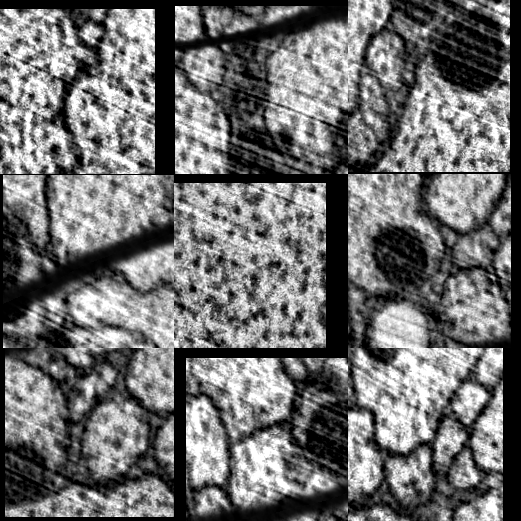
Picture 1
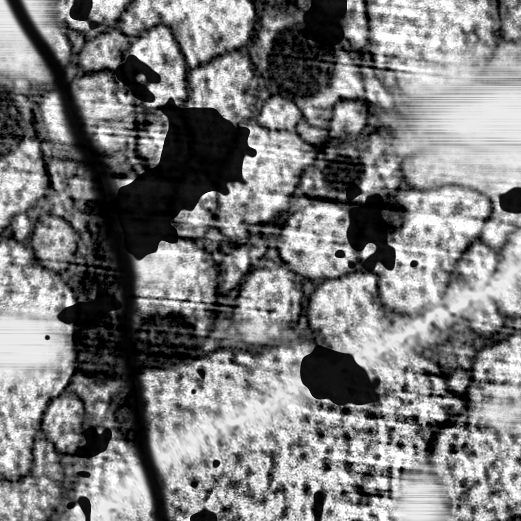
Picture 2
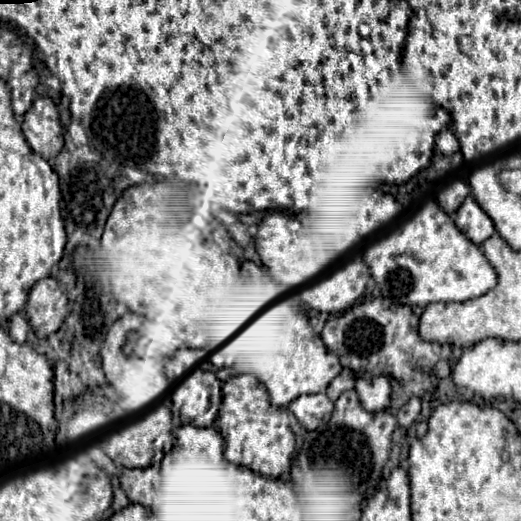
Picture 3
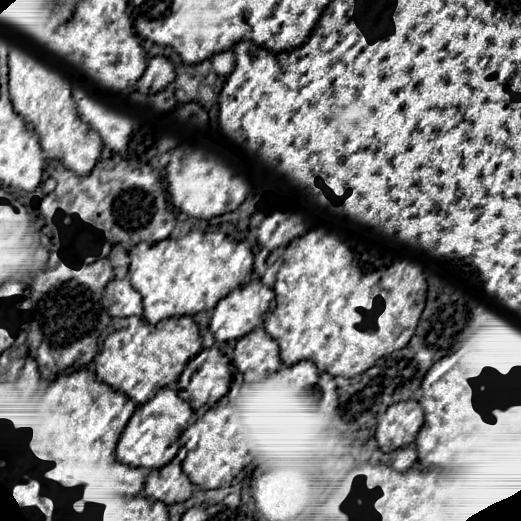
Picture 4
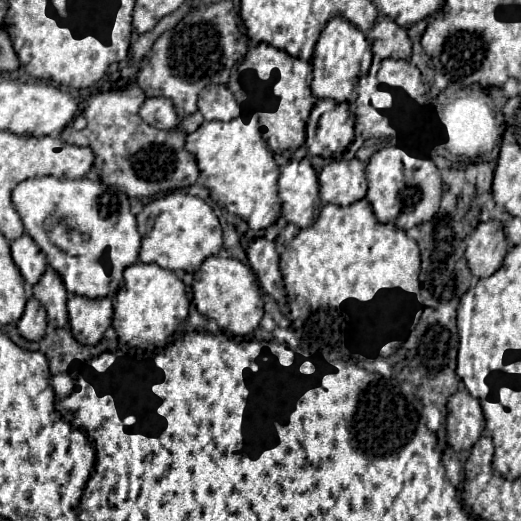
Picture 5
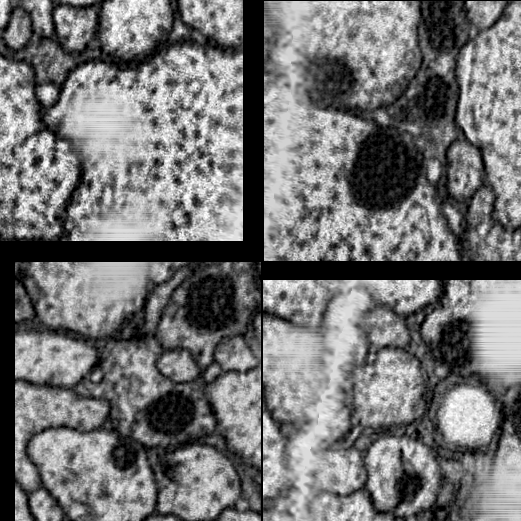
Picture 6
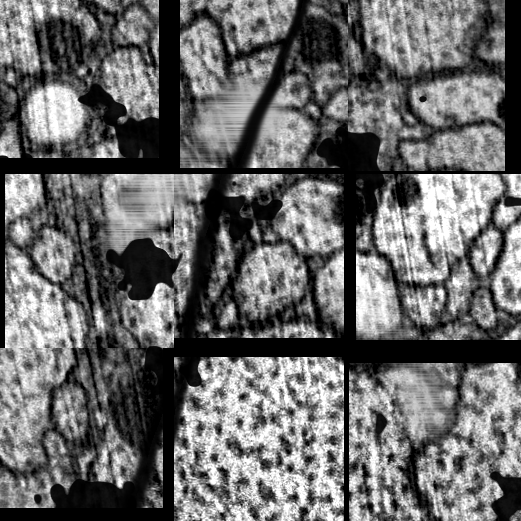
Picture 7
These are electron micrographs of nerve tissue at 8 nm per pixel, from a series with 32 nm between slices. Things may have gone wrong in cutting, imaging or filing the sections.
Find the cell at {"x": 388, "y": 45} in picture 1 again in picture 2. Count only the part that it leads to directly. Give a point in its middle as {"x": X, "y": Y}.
{"x": 64, "y": 417}

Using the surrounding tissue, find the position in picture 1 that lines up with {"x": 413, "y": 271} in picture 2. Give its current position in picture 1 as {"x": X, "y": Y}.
{"x": 407, "y": 408}

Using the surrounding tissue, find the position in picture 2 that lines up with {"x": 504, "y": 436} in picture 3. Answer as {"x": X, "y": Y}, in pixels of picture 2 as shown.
{"x": 473, "y": 59}

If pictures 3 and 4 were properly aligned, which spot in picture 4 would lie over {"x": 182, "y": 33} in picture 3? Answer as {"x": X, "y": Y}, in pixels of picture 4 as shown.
{"x": 468, "y": 192}

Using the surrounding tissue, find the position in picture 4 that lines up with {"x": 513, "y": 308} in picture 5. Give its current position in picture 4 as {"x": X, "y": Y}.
{"x": 465, "y": 406}

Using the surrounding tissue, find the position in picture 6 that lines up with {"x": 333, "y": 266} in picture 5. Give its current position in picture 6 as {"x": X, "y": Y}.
{"x": 332, "y": 16}

